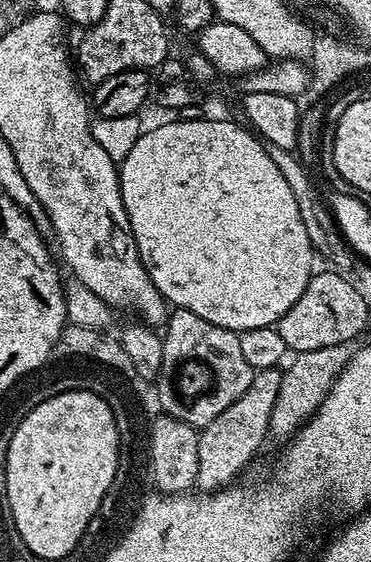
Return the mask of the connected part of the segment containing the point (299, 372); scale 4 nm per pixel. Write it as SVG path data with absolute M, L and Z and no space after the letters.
M349 344L326 345L326 349L302 351L282 371L282 389L278 389L278 401L274 401L274 413L270 413L268 426L271 438L287 441L316 414L322 405L324 394L334 385L350 358Z

